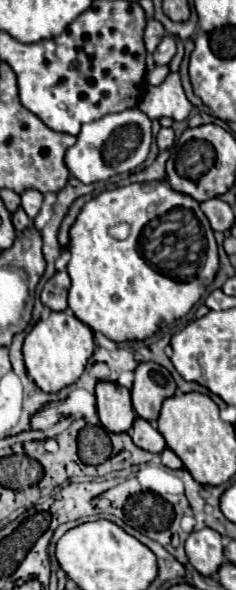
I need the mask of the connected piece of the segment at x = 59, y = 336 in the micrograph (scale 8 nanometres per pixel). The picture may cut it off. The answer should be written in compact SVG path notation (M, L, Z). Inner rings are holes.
M71 310L49 312L33 326L33 330L27 334L23 342L27 372L35 380L35 384L45 392L59 392L61 388L77 382L93 350L95 350L93 330L81 320L77 320L77 316L73 316Z

